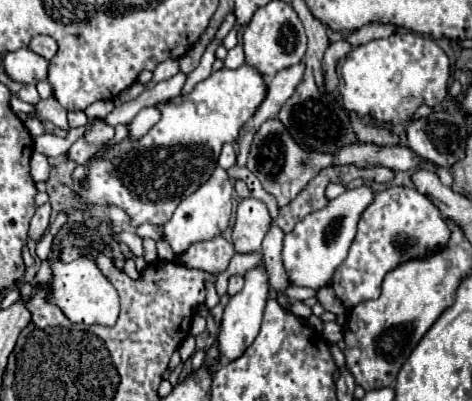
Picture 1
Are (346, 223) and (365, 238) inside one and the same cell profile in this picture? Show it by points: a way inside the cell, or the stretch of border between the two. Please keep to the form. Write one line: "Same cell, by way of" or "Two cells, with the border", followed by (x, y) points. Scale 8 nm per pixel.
Two cells, with the border (331, 284), (336, 269), (348, 256), (348, 251), (356, 236), (357, 226), (362, 213), (372, 205), (377, 193)

